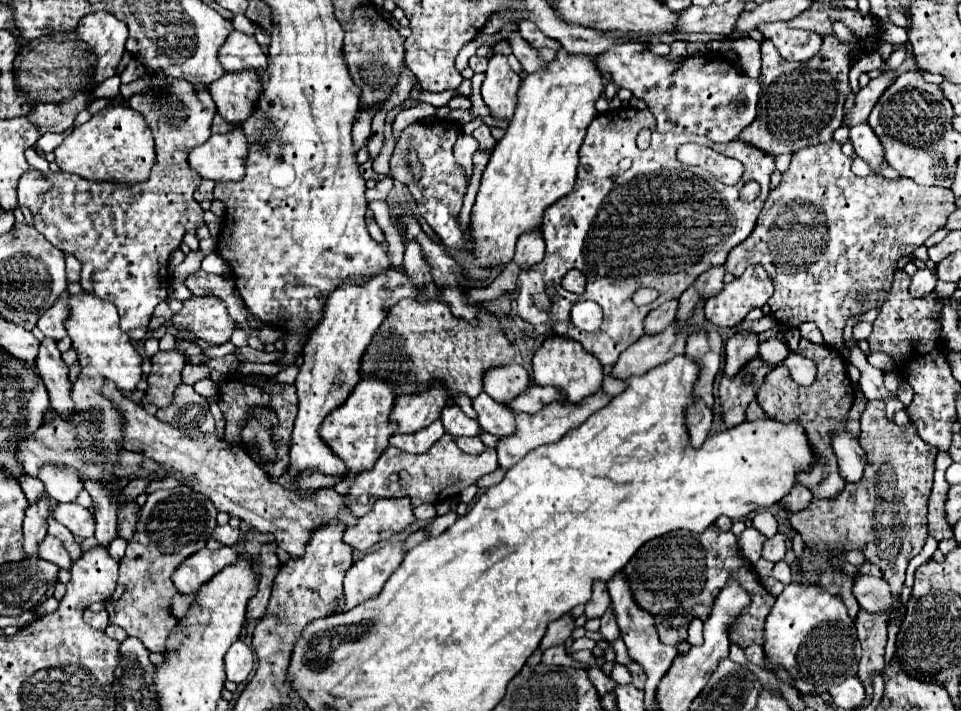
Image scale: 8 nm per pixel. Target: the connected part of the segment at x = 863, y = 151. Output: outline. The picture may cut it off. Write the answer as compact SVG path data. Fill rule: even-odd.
M867 123L855 125L849 131L849 139L855 147L855 155L865 159L871 165L871 171L877 171L879 165L883 163L883 147L877 135L873 133L873 129Z

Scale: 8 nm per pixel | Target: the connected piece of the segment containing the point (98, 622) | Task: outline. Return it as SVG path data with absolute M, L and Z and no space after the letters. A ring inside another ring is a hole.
M93 603L93 605L89 605L89 607L85 609L85 613L83 613L83 619L85 619L87 625L91 625L91 627L95 627L95 629L99 629L99 631L105 631L105 627L109 625L109 621L107 621L107 611L105 611L103 603Z

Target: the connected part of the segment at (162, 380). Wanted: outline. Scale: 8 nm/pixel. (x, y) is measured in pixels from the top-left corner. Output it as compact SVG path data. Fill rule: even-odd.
M159 351L157 355L151 357L151 363L153 363L153 369L147 377L149 389L143 403L169 407L173 401L173 391L181 383L185 355L179 351Z

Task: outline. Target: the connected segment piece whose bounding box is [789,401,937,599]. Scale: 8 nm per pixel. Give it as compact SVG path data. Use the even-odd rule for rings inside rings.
M867 401L867 407L859 419L861 423L861 435L859 443L867 455L867 467L865 475L857 483L845 483L845 489L833 497L833 499L817 499L809 503L807 509L795 513L789 521L791 527L803 537L805 549L813 553L833 553L841 555L847 551L861 551L865 559L873 565L877 565L883 571L883 579L891 587L893 599L901 595L901 589L905 585L905 571L909 565L909 559L915 557L927 539L927 501L933 487L933 471L935 471L935 455L937 449L927 445L913 425L897 427L895 423L887 421L885 417L885 401Z

